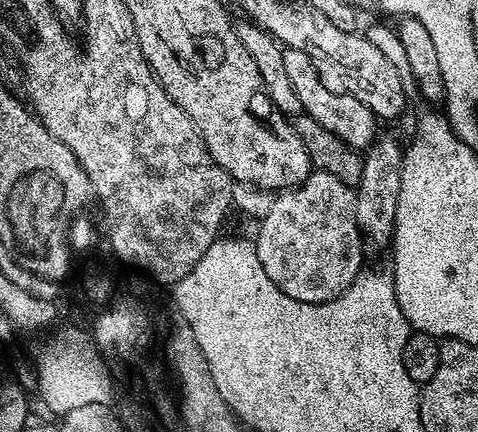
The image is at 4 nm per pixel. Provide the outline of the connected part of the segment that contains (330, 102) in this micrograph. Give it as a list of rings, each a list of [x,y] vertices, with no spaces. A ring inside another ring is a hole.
[[[286,48],[283,51],[283,64],[289,81],[293,81],[293,89],[297,89],[297,97],[301,101],[303,111],[309,117],[313,117],[313,121],[317,121],[317,125],[329,129],[329,133],[341,137],[341,141],[345,141],[350,147],[356,149],[366,149],[375,142],[377,116],[368,107],[361,105],[361,101],[357,101],[357,97],[344,95],[342,91],[329,90],[320,81],[315,66],[311,63],[311,58],[305,53],[301,53],[301,49]]]

